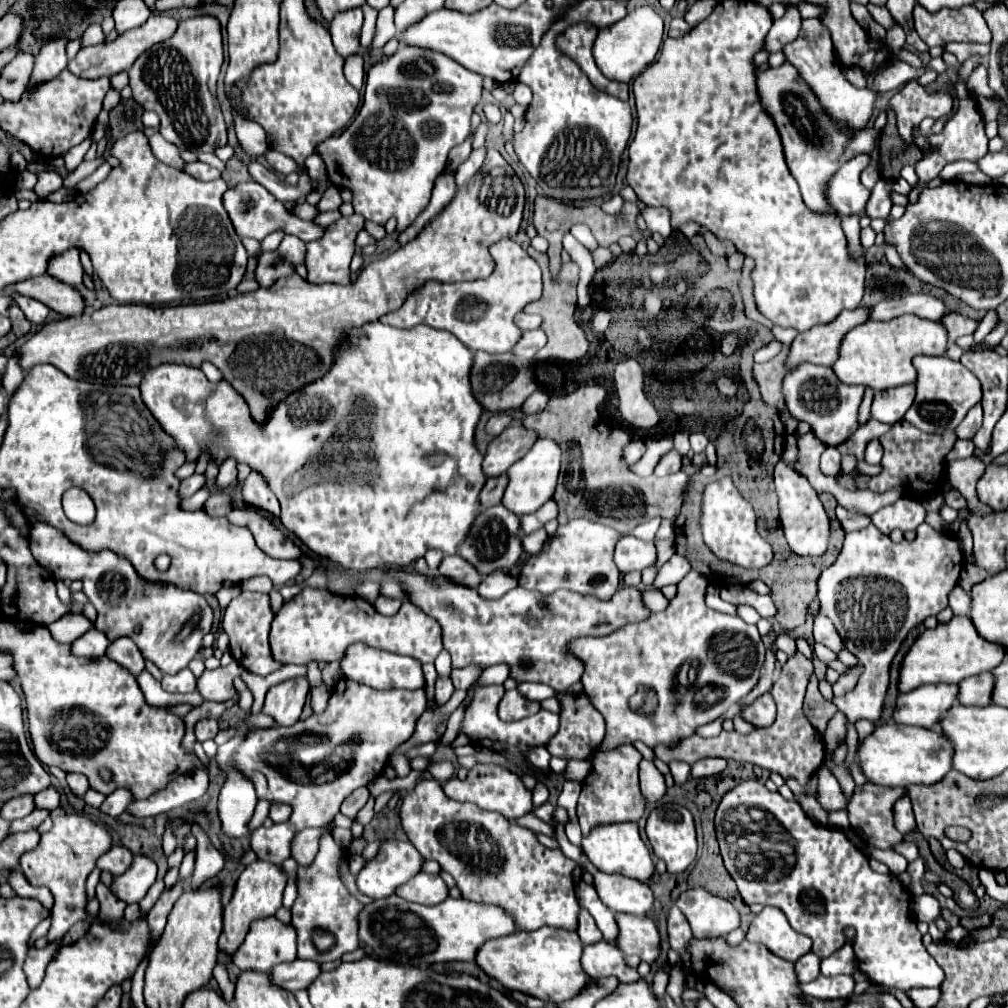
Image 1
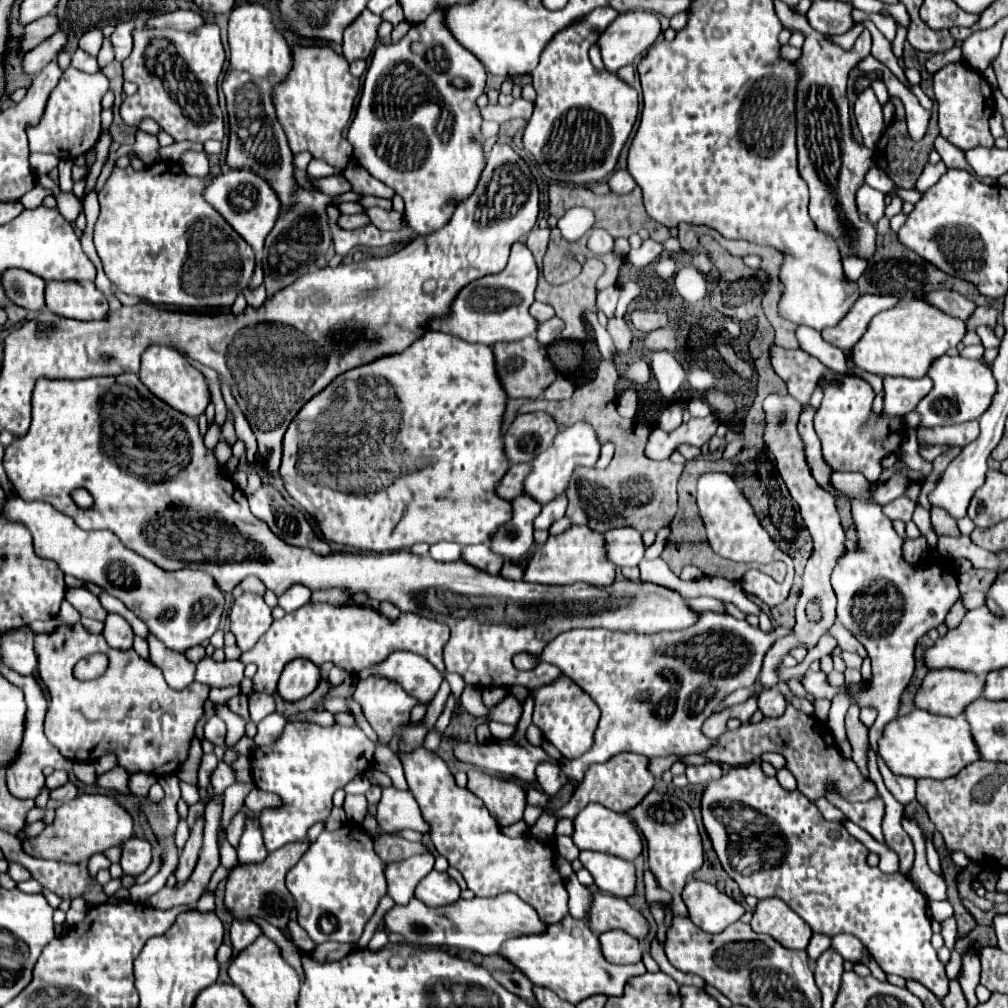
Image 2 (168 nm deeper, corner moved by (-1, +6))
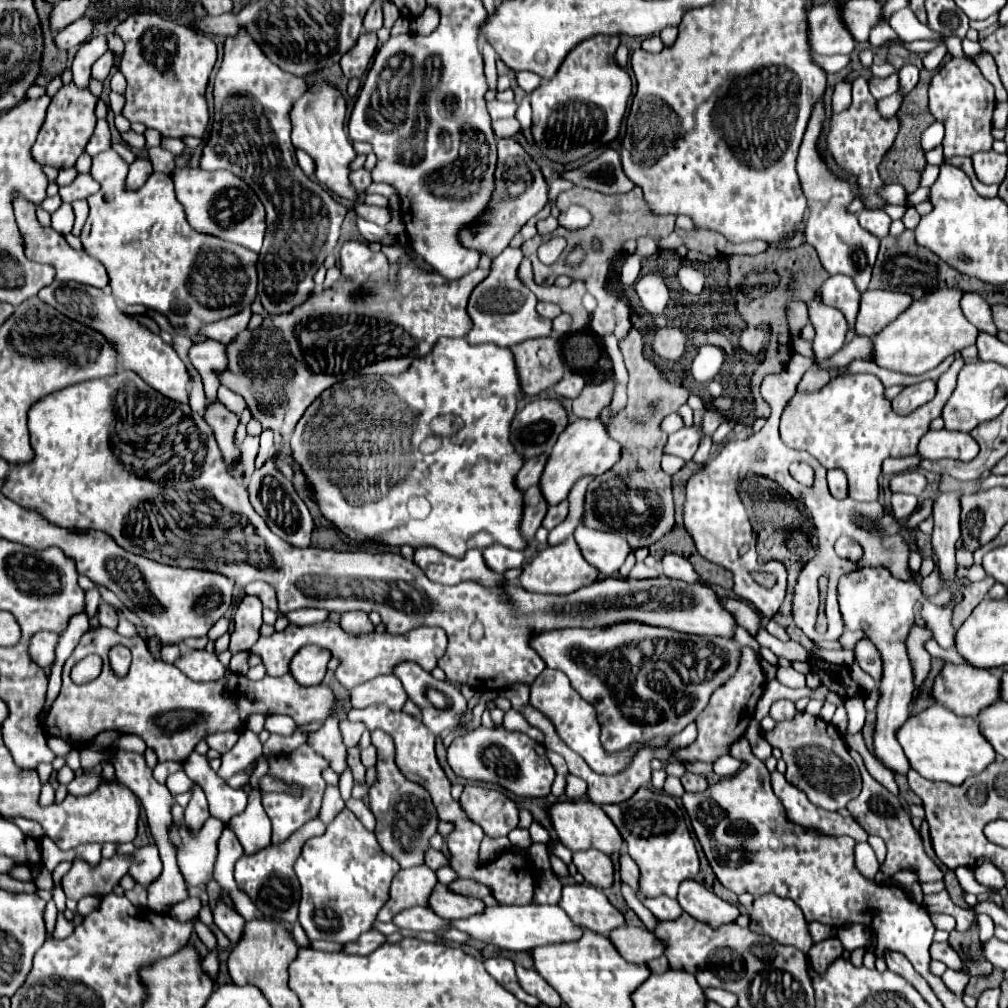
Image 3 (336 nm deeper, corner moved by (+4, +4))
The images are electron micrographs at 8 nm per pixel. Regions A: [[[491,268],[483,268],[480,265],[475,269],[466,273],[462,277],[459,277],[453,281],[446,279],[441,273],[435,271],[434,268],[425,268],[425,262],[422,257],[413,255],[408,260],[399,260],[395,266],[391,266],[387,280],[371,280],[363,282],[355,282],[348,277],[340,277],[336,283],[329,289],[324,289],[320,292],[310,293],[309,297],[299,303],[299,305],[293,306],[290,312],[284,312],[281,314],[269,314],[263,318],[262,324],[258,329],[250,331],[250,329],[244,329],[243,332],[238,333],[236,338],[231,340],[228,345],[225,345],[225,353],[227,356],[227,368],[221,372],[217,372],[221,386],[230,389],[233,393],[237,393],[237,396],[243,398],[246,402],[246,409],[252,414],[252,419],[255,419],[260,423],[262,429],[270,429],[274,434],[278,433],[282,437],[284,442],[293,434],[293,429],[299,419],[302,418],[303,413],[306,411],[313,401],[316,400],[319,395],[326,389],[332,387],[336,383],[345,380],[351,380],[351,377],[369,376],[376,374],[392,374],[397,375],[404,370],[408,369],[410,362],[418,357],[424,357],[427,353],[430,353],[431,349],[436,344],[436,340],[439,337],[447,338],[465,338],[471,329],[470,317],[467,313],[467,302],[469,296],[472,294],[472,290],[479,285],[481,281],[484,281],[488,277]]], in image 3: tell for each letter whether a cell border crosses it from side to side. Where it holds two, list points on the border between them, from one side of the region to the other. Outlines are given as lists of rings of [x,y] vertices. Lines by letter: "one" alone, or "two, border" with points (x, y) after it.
A: one

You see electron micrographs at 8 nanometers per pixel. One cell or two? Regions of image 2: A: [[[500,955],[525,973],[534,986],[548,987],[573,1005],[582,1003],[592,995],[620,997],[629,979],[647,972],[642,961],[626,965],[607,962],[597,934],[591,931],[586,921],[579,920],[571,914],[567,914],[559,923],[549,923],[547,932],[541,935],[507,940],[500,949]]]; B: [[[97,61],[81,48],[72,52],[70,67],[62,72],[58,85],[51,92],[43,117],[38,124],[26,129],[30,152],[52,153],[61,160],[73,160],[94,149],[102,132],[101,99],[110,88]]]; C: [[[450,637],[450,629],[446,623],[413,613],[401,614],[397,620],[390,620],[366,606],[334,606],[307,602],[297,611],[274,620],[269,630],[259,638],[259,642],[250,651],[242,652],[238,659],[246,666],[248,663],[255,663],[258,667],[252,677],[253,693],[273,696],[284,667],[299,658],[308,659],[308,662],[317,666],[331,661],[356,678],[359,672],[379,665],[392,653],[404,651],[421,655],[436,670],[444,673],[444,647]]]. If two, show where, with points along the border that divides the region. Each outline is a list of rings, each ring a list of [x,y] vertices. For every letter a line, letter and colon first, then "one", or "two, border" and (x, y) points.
A: one
B: two, border (70, 66), (72, 65), (79, 70), (89, 73), (99, 71)
C: one

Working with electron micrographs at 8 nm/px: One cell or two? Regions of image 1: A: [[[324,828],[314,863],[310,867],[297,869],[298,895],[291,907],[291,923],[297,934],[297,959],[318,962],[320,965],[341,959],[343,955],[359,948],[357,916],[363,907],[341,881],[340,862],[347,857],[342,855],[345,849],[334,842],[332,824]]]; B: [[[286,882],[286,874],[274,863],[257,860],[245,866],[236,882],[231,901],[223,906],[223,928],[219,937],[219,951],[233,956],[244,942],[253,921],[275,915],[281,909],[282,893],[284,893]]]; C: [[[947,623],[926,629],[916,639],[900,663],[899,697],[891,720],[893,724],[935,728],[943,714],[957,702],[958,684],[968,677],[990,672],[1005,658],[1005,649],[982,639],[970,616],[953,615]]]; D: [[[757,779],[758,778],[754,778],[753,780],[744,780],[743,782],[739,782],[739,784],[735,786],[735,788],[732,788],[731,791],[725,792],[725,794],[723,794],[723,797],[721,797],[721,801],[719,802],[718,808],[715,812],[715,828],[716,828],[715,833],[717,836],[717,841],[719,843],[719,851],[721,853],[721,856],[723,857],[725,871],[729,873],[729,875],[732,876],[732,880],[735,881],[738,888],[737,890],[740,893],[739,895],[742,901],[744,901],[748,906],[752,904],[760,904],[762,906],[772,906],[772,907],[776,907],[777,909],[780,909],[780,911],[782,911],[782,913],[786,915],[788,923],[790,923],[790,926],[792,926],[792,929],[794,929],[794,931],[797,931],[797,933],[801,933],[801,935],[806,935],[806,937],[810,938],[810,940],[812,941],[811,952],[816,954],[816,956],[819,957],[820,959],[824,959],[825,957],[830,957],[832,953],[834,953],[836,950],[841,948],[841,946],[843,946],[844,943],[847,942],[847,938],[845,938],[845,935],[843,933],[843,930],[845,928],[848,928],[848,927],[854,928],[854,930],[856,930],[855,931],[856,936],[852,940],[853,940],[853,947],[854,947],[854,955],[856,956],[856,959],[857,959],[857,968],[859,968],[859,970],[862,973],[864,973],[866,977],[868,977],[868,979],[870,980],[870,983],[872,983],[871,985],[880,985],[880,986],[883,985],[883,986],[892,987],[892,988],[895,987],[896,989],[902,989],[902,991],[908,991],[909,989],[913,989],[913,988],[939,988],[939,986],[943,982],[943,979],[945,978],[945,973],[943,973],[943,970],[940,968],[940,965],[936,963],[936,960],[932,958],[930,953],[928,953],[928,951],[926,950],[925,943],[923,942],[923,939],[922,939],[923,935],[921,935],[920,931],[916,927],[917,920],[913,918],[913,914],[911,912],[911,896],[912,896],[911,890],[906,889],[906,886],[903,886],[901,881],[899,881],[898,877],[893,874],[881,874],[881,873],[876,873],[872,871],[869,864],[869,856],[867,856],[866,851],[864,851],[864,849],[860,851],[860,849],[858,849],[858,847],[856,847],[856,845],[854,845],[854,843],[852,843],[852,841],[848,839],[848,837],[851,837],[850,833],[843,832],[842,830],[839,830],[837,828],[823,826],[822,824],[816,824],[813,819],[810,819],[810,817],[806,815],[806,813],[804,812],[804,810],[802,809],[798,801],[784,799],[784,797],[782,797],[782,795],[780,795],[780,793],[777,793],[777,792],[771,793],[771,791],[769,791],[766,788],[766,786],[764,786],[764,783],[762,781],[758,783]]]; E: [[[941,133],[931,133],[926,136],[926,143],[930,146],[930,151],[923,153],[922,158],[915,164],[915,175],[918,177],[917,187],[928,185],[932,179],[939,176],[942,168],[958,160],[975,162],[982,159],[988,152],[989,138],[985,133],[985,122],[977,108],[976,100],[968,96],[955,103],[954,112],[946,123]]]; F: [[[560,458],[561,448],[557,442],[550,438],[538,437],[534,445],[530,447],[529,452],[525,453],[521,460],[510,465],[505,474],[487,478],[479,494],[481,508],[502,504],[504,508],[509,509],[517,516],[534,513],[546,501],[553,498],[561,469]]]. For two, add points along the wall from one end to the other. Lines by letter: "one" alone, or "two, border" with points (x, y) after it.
A: one
B: one
C: two, border (957, 684), (921, 684), (912, 690), (899, 694)
D: one
E: one
F: two, border (506, 473), (506, 483), (500, 499), (501, 503)

